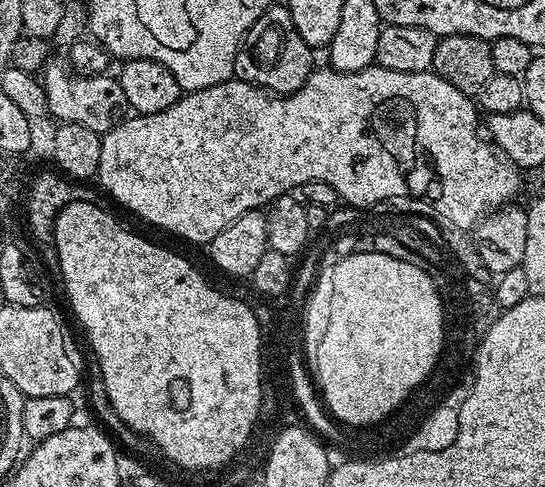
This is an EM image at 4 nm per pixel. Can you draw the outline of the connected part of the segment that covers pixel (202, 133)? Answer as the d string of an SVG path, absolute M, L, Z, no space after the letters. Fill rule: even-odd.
M323 66L323 68L321 68L322 67L319 67L317 70L311 72L308 82L304 82L304 86L300 90L290 93L289 96L271 95L265 88L257 88L254 84L249 84L237 78L231 78L220 82L216 86L208 86L199 92L185 93L176 103L172 106L168 106L168 110L160 110L160 114L148 114L147 116L134 114L129 118L123 118L116 127L109 128L106 132L101 133L100 166L98 167L98 175L96 177L97 183L102 183L103 189L101 188L101 191L103 193L106 191L116 203L123 204L128 211L135 212L140 219L147 220L148 223L155 224L156 227L163 228L164 231L171 232L174 236L183 236L184 239L191 240L194 244L206 246L209 245L212 238L216 238L216 234L220 234L220 230L224 230L224 226L228 226L228 222L236 222L236 218L240 218L240 214L265 209L276 197L293 193L301 184L307 184L308 182L328 182L328 186L332 186L332 190L336 190L339 201L345 202L345 200L347 200L352 206L359 206L363 201L383 200L384 198L400 198L401 200L405 200L407 198L421 198L420 196L426 196L427 206L442 219L442 222L452 227L465 230L473 229L474 225L477 224L483 216L487 216L487 214L494 211L494 209L501 208L511 203L511 201L515 199L514 195L521 190L523 173L512 161L507 160L506 157L490 143L489 139L484 138L483 133L480 131L480 116L478 120L480 112L476 107L475 101L471 99L471 97L464 95L460 90L456 90L456 86L452 86L452 82L440 78L432 70L429 72L417 72L416 74L400 74L400 70L388 70L387 68L379 68L377 66L371 66L359 72L337 72L335 68L329 66Z

